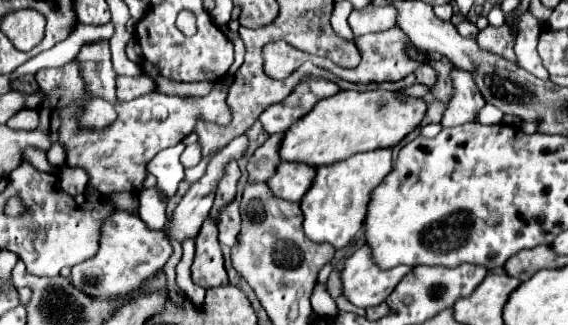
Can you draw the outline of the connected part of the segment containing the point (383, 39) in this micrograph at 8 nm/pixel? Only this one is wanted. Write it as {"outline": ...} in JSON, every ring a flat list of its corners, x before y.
{"outline":[[397,26,391,28,391,30,385,30,385,32,373,32,373,34,355,36,353,42,359,48,363,60,357,66,359,68,359,76,357,76,357,70,339,70,339,78,345,78,349,82,357,82,357,78,359,78,357,84,373,84,373,82,385,82,385,80,393,82,393,80,405,78,409,72,413,72,419,66,417,62,407,60,407,56,403,54,403,42,409,42,409,40,405,38,405,34]]}

